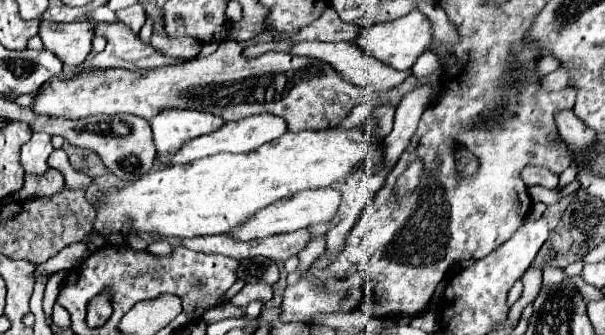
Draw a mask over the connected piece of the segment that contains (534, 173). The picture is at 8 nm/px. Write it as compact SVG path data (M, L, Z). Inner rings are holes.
M525 167L525 171L521 171L521 179L527 187L541 185L541 187L547 187L547 189L555 189L557 183L559 183L559 175L553 175L545 167Z

